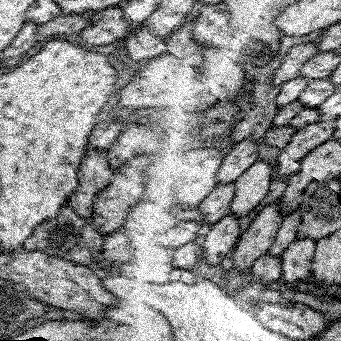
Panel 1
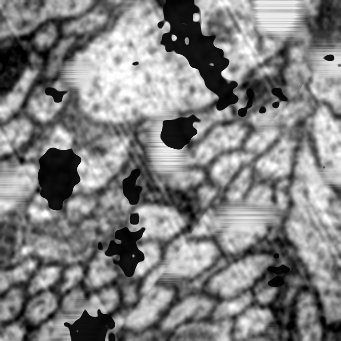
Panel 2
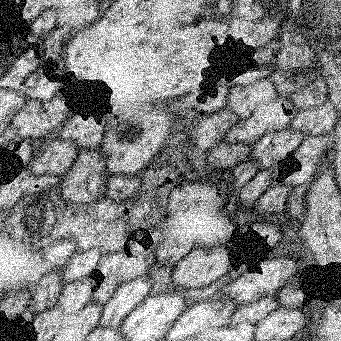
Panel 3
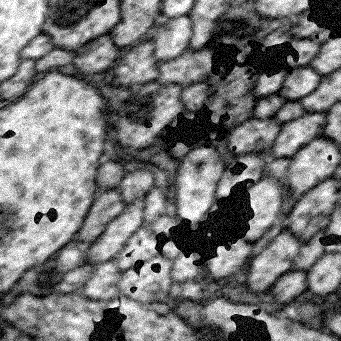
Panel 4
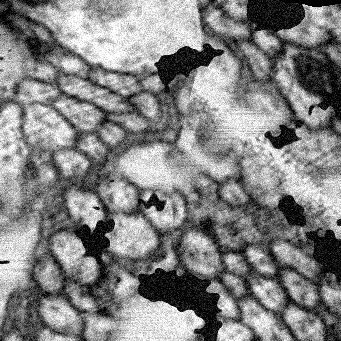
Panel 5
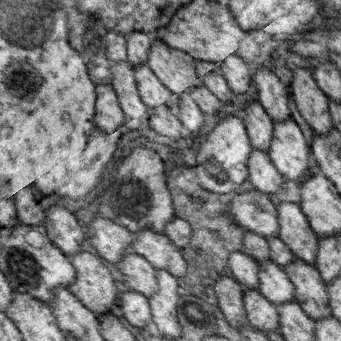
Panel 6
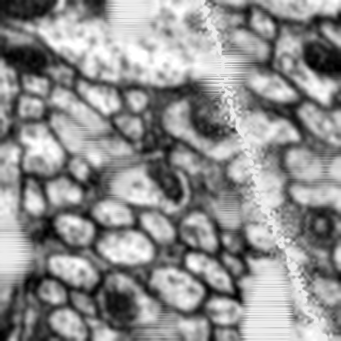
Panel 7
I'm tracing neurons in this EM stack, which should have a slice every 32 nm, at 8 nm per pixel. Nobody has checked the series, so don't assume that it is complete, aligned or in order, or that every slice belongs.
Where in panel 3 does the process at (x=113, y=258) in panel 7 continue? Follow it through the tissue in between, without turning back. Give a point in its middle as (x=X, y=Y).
(x=198, y=269)

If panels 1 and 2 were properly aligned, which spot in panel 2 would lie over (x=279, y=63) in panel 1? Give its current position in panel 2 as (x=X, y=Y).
(x=12, y=266)

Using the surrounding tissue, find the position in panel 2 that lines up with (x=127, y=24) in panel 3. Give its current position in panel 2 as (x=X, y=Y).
(x=144, y=28)

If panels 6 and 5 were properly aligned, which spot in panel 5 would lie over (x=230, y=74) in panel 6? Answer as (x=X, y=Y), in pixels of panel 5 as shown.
(x=71, y=156)

